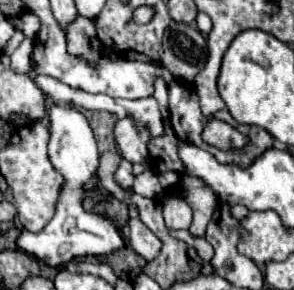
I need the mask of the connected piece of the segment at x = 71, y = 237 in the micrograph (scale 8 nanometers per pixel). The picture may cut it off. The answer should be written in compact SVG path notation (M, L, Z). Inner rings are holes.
M54 105L50 109L48 155L54 169L64 177L64 185L56 205L56 215L40 233L22 231L18 237L18 247L26 251L28 255L34 255L38 261L44 261L50 267L68 263L74 257L88 257L88 255L100 257L100 255L112 255L114 251L118 251L124 245L124 239L120 237L112 219L84 209L84 189L98 171L100 155L98 155L88 119L80 111L68 105Z

